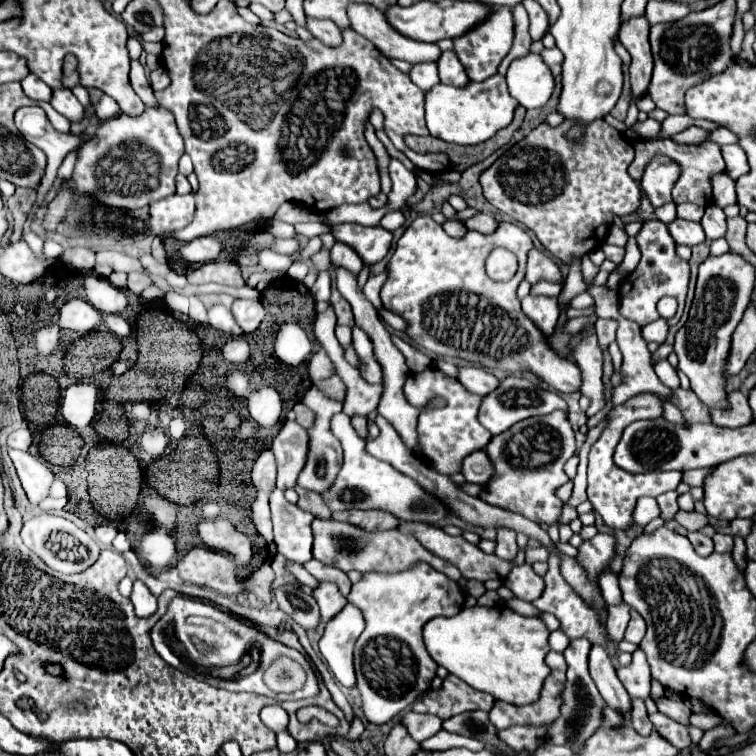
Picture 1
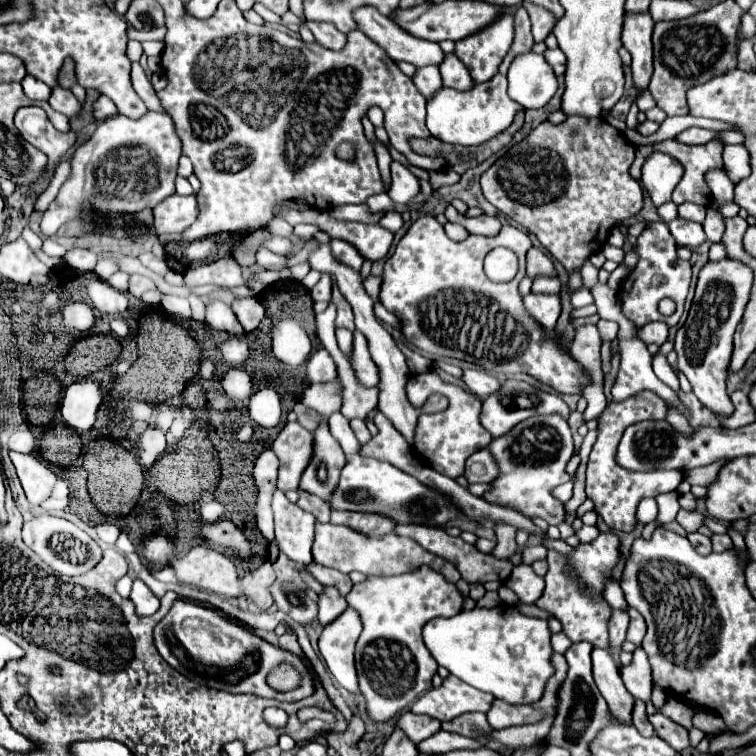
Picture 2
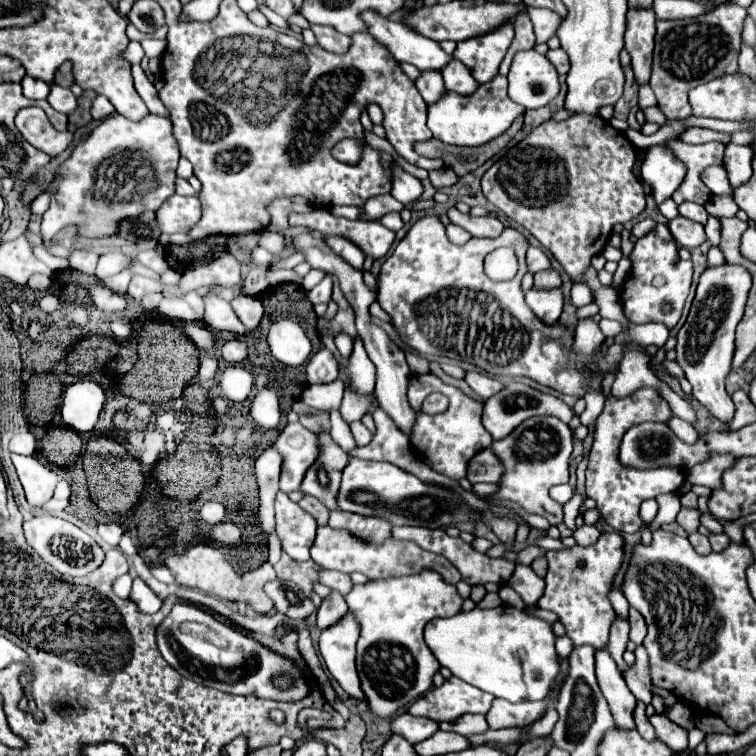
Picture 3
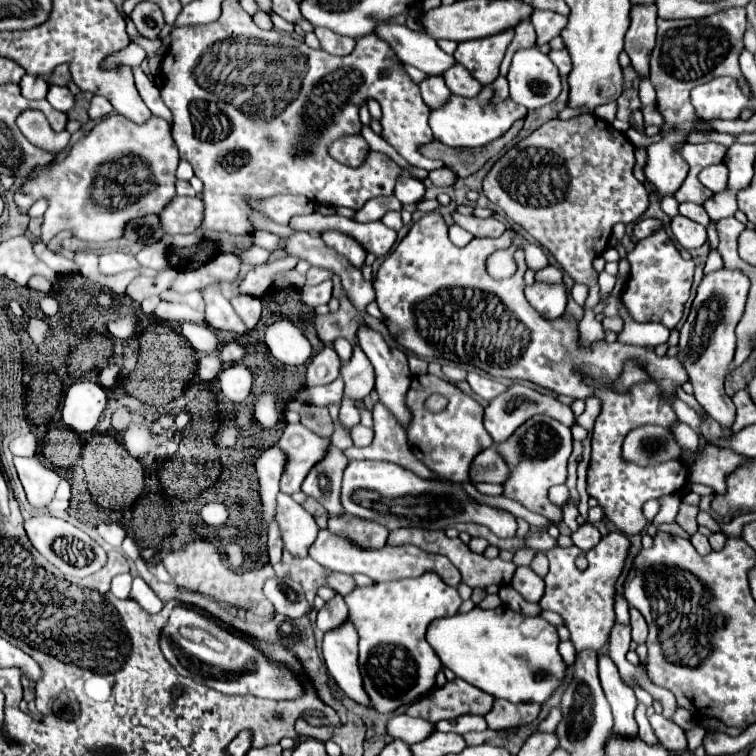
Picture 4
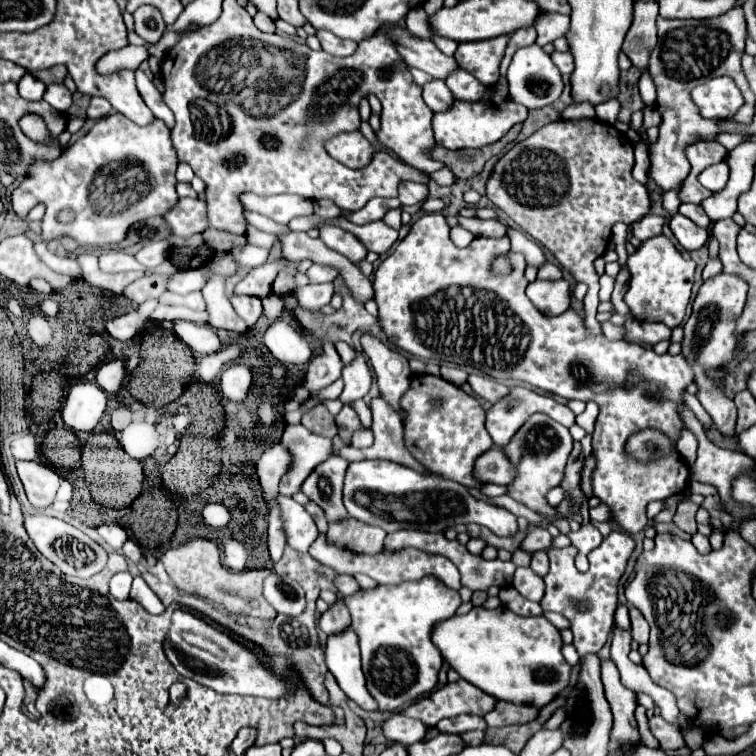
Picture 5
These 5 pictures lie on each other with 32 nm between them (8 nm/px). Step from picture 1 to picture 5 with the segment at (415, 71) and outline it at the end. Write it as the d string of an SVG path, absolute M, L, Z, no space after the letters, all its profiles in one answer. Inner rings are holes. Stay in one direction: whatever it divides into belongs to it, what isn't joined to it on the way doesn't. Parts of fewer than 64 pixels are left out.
M432 80L426 82L422 86L422 96L424 102L434 110L434 112L442 112L452 104L452 92L448 90L448 86L444 84L444 80Z

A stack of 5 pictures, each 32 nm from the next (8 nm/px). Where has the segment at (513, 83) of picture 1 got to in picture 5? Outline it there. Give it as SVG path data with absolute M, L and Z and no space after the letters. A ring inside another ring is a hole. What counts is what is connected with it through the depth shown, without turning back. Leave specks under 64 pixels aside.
M532 44L528 48L520 48L514 54L506 78L510 84L512 100L516 100L518 104L524 104L526 108L544 108L544 106L552 104L554 100L558 100L558 96L562 94L562 88L564 88L558 68L550 60L550 56L542 52L542 48L538 44Z

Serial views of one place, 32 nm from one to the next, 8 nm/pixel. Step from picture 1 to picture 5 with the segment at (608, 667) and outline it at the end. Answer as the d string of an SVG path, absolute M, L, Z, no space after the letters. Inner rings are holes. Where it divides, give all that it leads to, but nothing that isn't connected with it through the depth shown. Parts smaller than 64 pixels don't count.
M602 660L602 684L606 692L606 700L610 702L614 714L614 728L612 728L612 742L620 744L622 748L630 748L640 742L634 710L638 706L636 694L630 688L620 684L620 674L610 660Z

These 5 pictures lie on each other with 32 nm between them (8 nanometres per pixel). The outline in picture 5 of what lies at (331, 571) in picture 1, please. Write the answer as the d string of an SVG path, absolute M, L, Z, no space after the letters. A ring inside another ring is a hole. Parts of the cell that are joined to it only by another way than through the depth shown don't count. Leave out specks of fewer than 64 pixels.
M338 574L334 578L334 586L338 588L338 592L342 596L350 596L350 594L354 594L358 590L358 582L352 576L346 576L346 574Z

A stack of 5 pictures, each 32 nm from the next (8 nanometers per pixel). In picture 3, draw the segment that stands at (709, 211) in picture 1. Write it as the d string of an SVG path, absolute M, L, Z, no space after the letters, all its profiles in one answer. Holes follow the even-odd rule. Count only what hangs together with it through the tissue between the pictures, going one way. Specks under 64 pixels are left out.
M710 216L708 222L704 224L704 228L706 228L706 236L708 236L708 240L716 246L716 244L720 242L720 218Z

